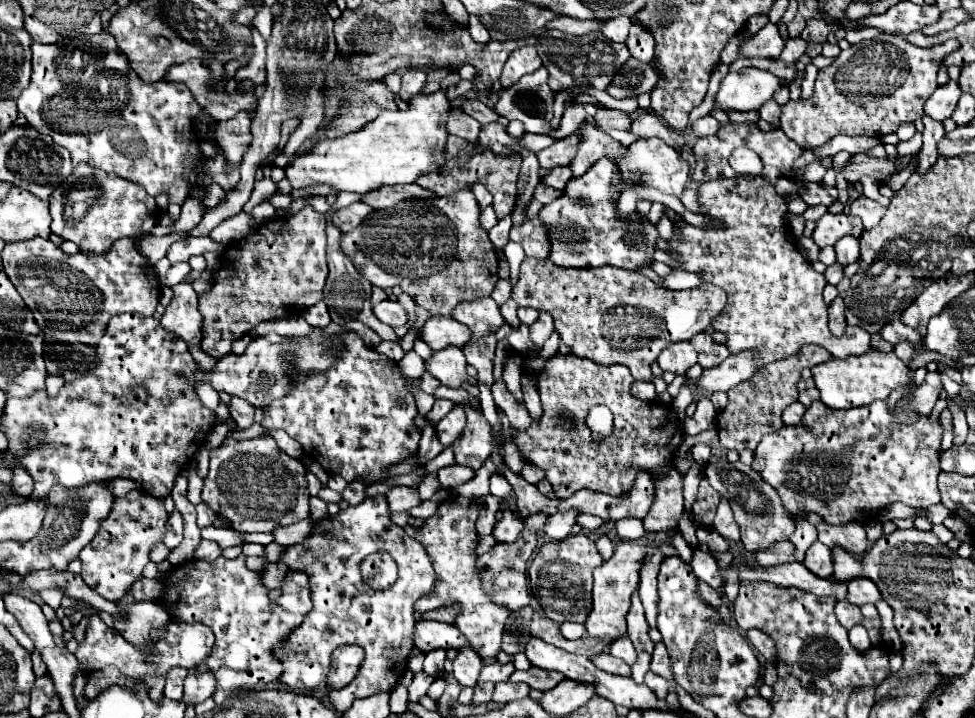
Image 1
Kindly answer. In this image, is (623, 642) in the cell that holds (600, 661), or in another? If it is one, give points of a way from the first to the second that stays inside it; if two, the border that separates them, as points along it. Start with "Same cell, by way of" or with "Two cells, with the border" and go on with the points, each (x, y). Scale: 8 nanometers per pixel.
Two cells, with the border (609, 653), (610, 655), (617, 657), (617, 659), (621, 659), (623, 662), (626, 662), (629, 666), (631, 666)

